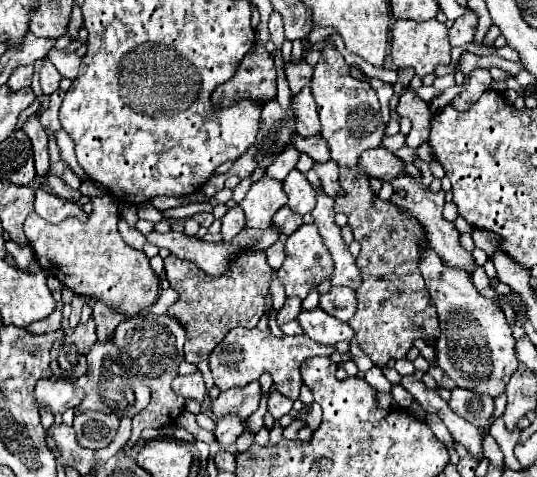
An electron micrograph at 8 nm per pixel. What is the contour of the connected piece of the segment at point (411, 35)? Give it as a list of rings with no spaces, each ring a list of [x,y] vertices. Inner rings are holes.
[[[435,18],[429,22],[411,22],[411,20],[395,20],[391,30],[391,58],[397,68],[415,68],[417,76],[431,74],[437,64],[451,62],[451,46],[447,38],[447,26],[437,22]]]

